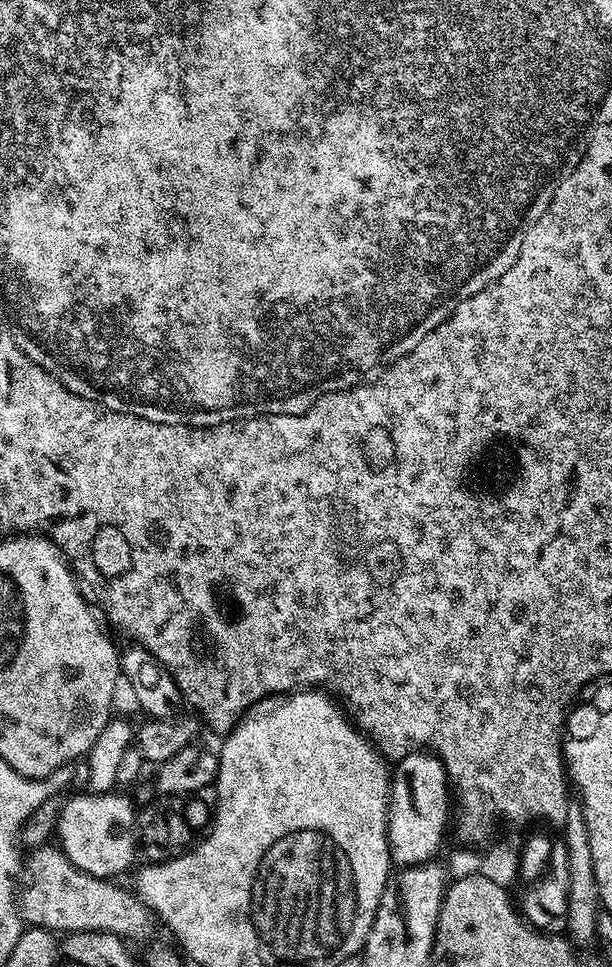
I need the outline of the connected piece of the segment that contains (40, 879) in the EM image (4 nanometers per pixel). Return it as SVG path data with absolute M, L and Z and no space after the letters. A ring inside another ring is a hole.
M45 846L43 848L34 848L27 853L26 859L22 864L22 883L18 888L18 907L20 914L25 925L33 928L47 928L49 931L55 934L67 934L70 932L81 932L82 930L102 930L103 932L109 932L115 936L124 937L125 941L133 942L132 940L144 940L152 932L152 924L154 925L154 917L152 912L149 910L139 896L136 895L135 891L129 890L128 892L124 888L119 888L116 882L111 879L102 876L91 876L86 874L82 870L78 870L78 866L74 866L74 862L70 862L70 858L66 858L66 854L60 851L59 847L56 846Z

